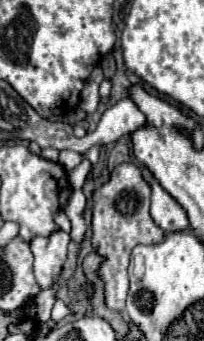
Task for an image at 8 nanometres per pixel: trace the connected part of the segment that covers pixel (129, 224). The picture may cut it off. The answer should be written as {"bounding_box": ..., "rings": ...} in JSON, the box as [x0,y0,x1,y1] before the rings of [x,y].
{"bounding_box":[92,163,164,311],"rings":[[[134,163],[118,165],[108,183],[94,193],[94,217],[92,217],[92,245],[106,257],[100,265],[100,275],[106,283],[106,305],[122,311],[128,297],[128,259],[130,251],[140,243],[160,243],[164,231],[150,217],[150,185],[144,181],[140,169]]]}

